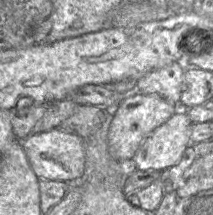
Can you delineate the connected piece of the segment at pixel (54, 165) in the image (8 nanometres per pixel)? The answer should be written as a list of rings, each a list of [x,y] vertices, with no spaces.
[[[56,128],[42,133],[30,134],[27,138],[19,140],[34,173],[39,179],[63,181],[71,184],[79,181],[84,175],[86,163],[85,141],[80,136]]]

